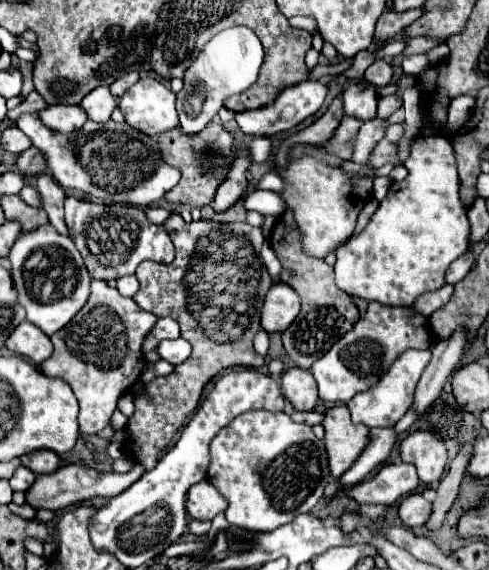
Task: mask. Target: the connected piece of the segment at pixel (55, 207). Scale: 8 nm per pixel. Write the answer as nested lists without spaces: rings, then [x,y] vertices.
[[[43,173],[37,179],[37,191],[43,197],[43,209],[49,215],[49,223],[61,235],[67,235],[67,225],[65,225],[65,217],[63,217],[63,201],[65,201],[63,189],[47,173]]]

